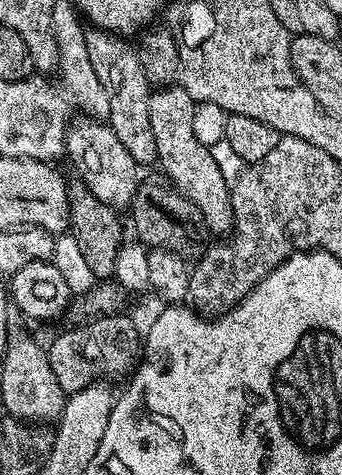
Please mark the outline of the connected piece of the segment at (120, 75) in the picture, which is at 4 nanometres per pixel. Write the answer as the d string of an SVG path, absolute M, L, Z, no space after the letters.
M98 28L84 29L85 48L89 48L89 61L92 62L101 84L105 88L105 96L109 96L109 112L106 121L117 132L117 140L125 144L129 156L140 164L156 161L157 144L153 138L151 109L149 100L153 93L151 81L141 68L138 49L130 46L126 37L111 34L108 30Z

